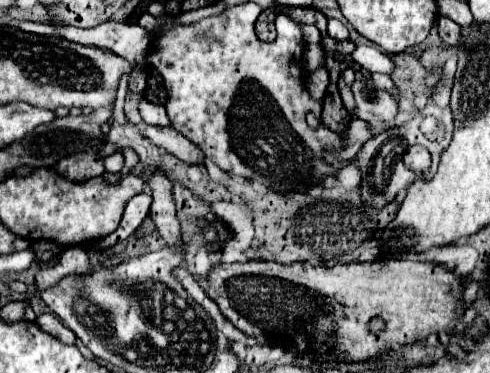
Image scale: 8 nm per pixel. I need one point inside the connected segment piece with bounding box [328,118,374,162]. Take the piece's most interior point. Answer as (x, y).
(358, 132)

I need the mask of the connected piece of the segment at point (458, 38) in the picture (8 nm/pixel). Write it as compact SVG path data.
M448 16L438 18L438 36L446 46L458 46L462 42L462 26L458 26L454 20Z

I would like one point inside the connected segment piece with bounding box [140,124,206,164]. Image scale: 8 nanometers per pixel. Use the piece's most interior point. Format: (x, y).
(166, 139)

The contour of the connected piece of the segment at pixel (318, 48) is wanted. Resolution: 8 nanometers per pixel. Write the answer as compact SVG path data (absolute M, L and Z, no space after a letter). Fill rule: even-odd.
M310 43L307 45L304 62L310 72L313 72L325 63L325 51L320 43Z

